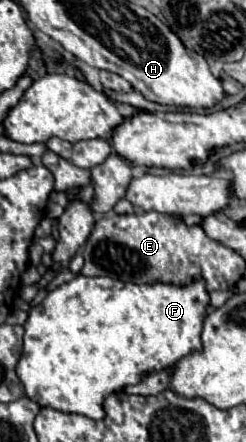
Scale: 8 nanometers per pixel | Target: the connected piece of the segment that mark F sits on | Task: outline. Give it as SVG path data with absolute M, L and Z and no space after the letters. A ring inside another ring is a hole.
M83 277L49 291L49 295L29 311L25 321L23 353L17 363L17 375L25 387L25 395L61 413L85 415L89 419L103 419L103 401L127 385L139 383L143 377L165 369L195 349L201 349L201 327L209 295L203 281L189 287L177 285L135 285L111 277Z

